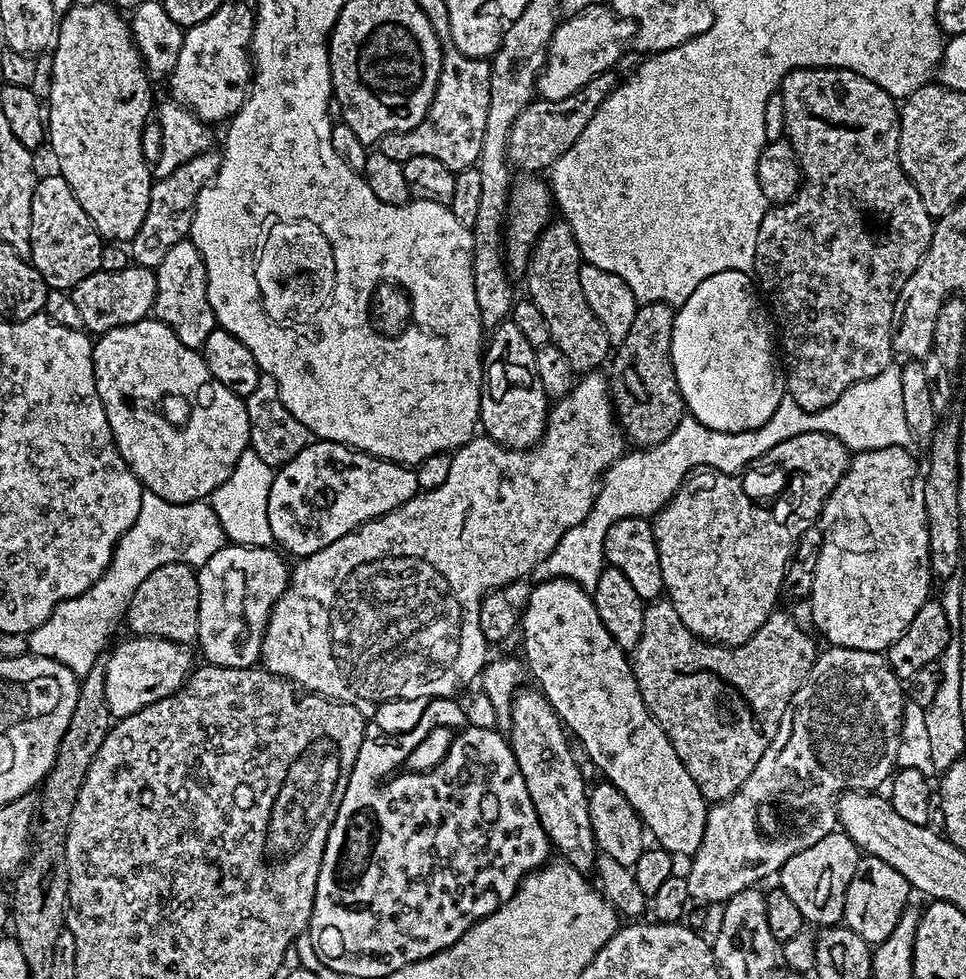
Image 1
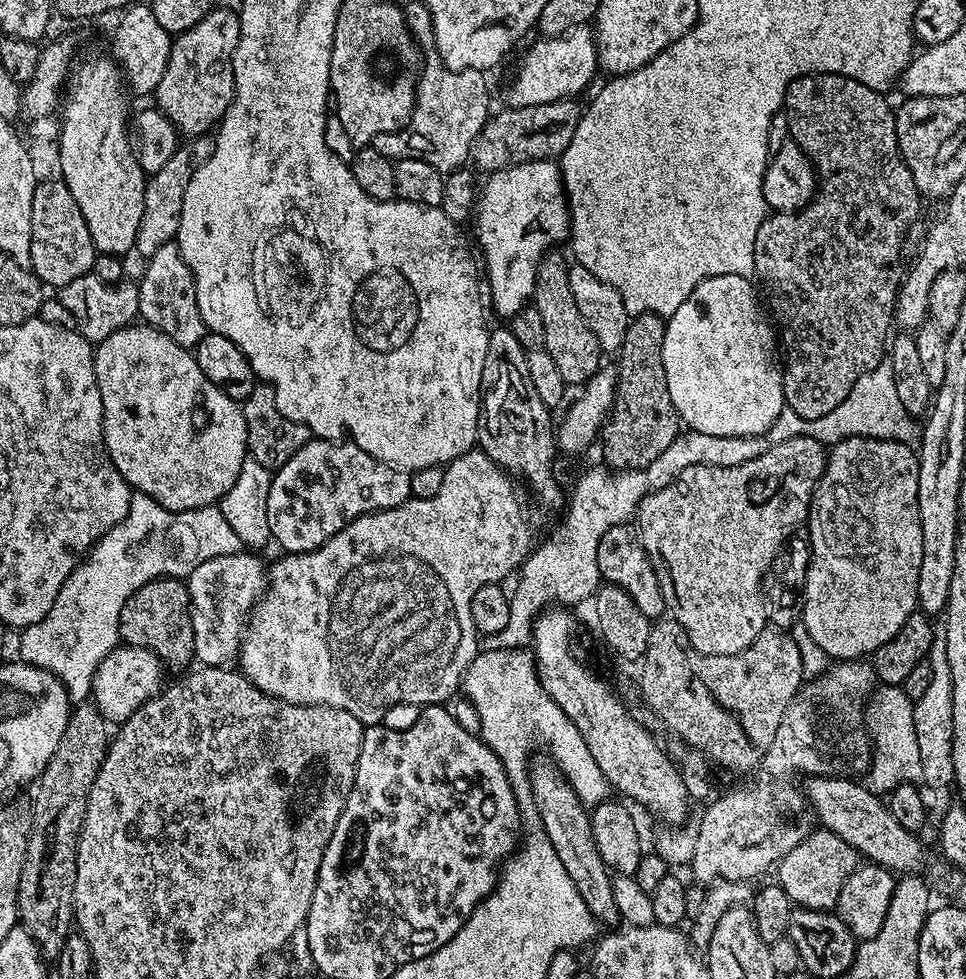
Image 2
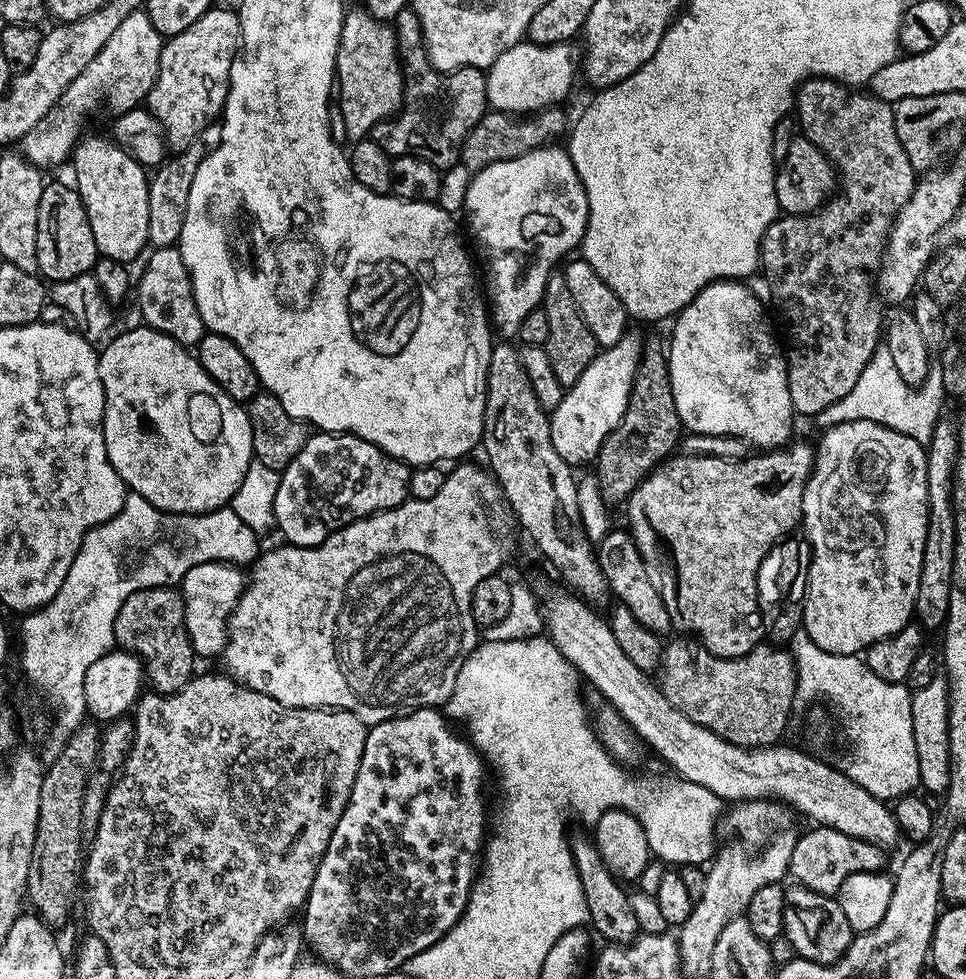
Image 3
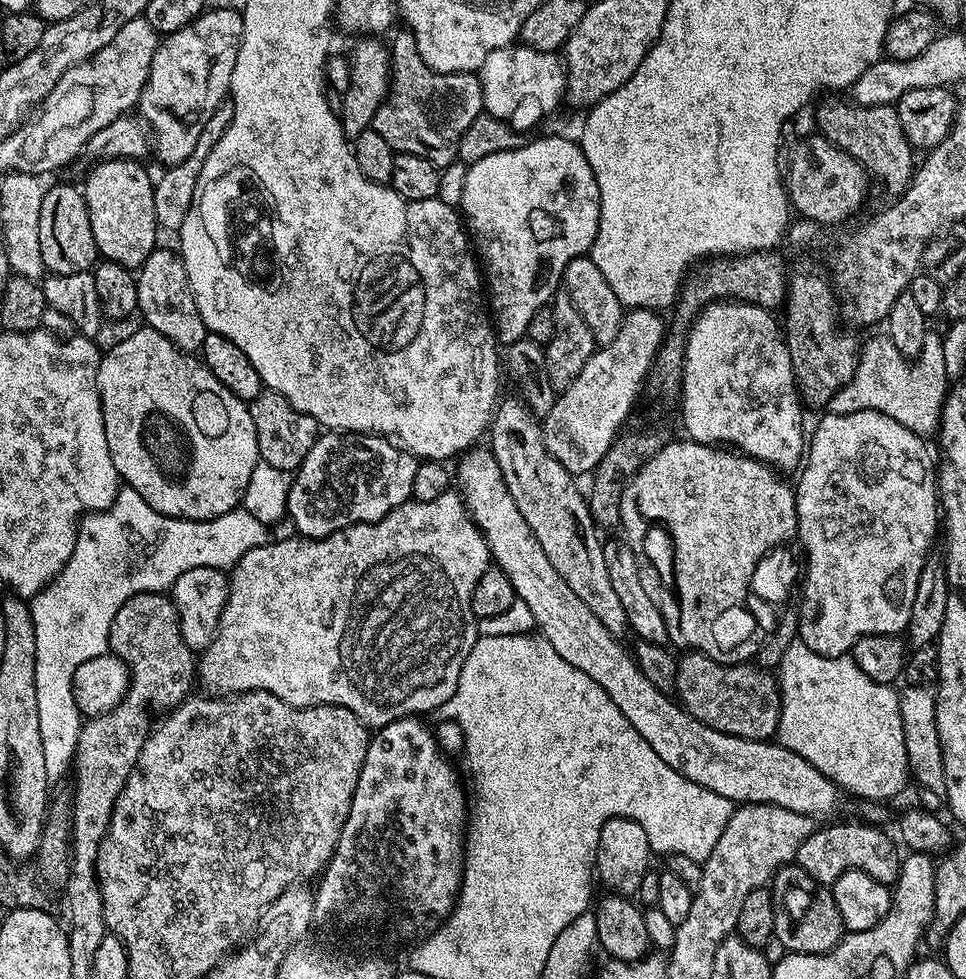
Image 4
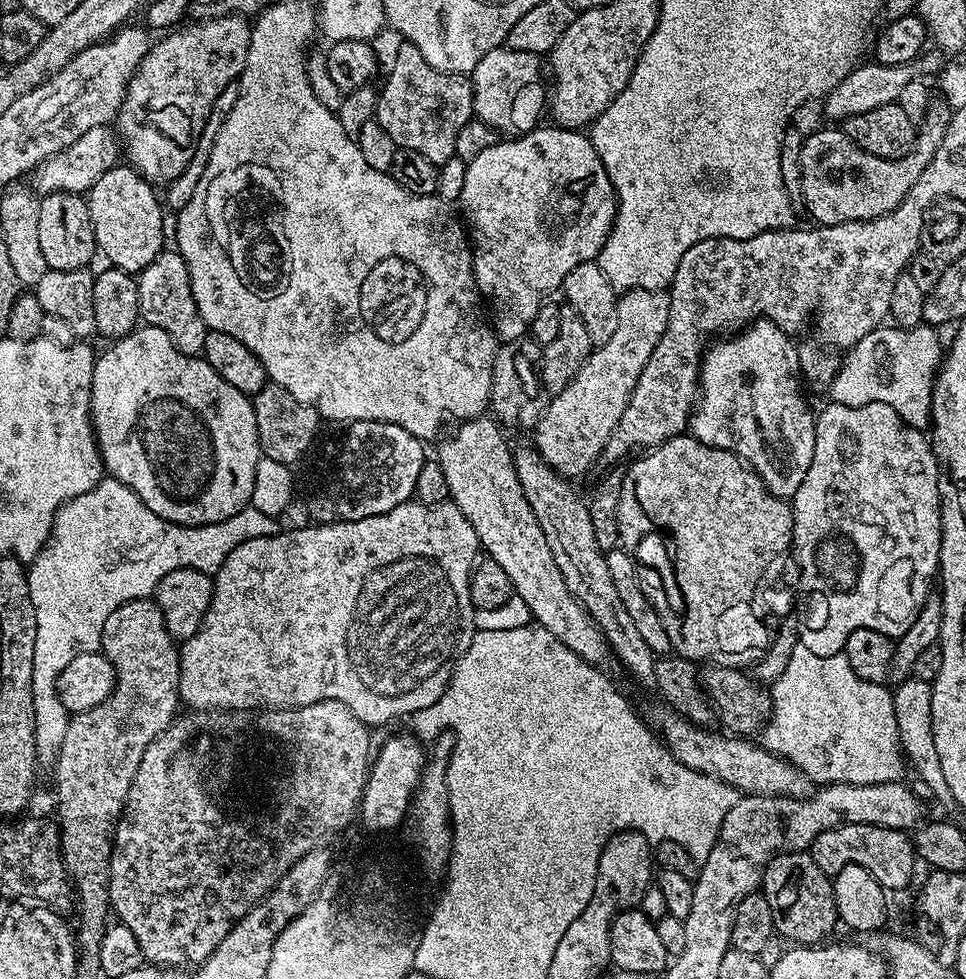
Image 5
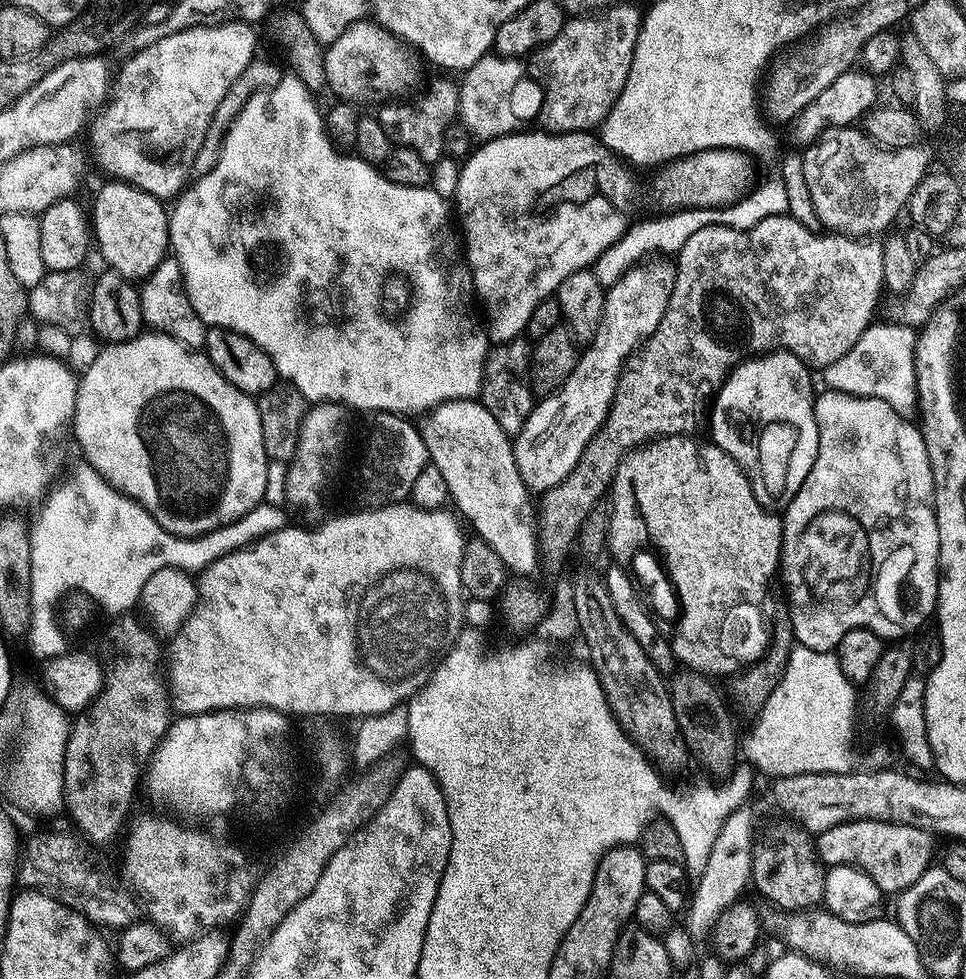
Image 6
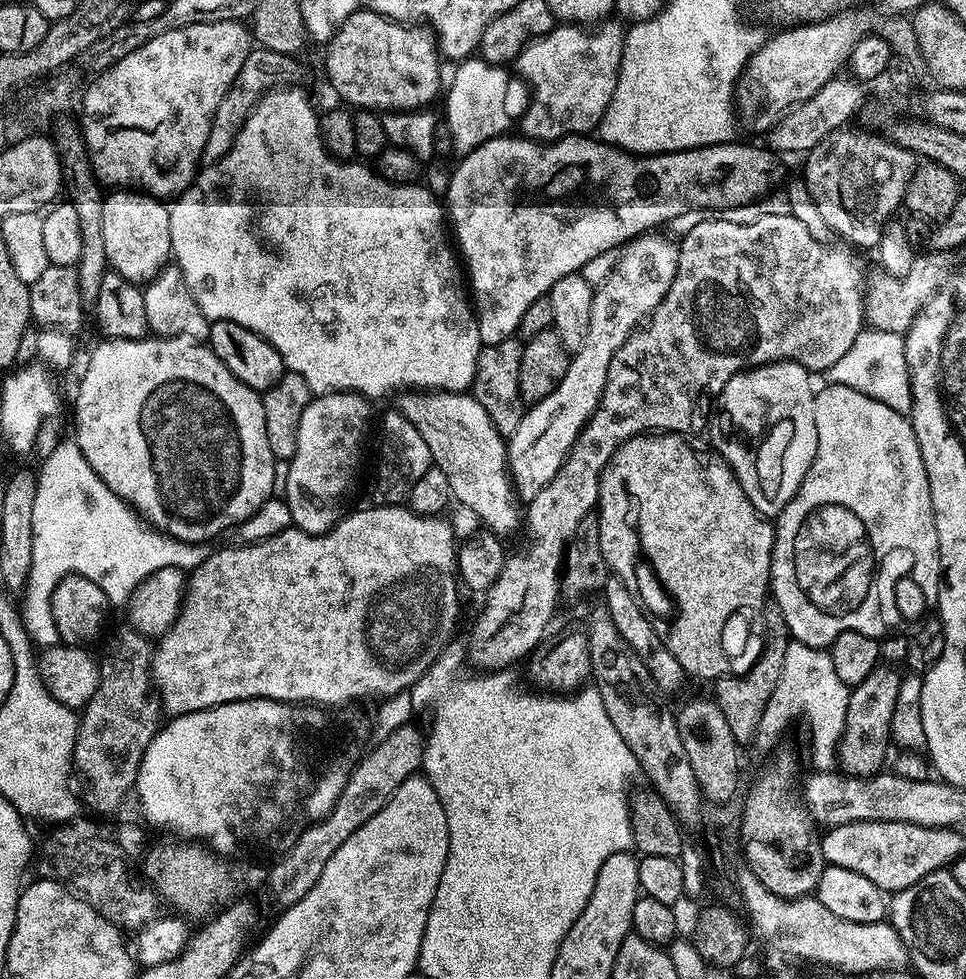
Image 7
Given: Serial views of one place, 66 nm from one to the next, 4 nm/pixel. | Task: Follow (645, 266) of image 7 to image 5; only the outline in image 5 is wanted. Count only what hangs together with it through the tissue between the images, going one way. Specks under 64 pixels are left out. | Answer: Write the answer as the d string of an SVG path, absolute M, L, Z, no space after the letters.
M634 288L623 293L616 302L616 329L604 344L599 345L588 357L587 362L574 374L570 386L566 390L555 393L549 399L548 407L540 416L535 426L534 447L541 458L550 467L565 478L580 476L592 463L597 463L600 451L606 446L614 426L618 426L618 418L622 418L622 410L626 410L630 394L646 366L650 362L650 354L654 354L654 346L658 346L658 338L662 338L662 330L666 330L668 321L668 292L648 292L644 288Z

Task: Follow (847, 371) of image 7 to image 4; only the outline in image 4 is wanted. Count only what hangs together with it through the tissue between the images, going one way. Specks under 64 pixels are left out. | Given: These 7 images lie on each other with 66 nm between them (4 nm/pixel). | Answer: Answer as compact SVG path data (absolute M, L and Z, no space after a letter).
M925 331L924 345L911 362L887 335L880 334L859 345L856 369L852 377L842 386L842 390L834 394L834 398L830 398L826 408L834 414L878 410L894 418L894 422L902 422L906 430L928 438L931 437L931 432L933 435L940 427L940 411L944 409L944 398L948 395L949 387L950 377L946 370L944 342L939 331Z

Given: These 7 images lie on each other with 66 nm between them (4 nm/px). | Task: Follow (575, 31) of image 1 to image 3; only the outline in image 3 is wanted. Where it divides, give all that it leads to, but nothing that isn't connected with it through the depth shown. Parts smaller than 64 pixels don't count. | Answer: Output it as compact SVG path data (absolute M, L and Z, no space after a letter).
M521 42L510 46L486 70L486 94L488 95L488 108L497 112L509 114L540 113L545 108L563 105L568 91L572 88L572 79L578 76L578 64L572 61L571 47L568 44L534 44Z

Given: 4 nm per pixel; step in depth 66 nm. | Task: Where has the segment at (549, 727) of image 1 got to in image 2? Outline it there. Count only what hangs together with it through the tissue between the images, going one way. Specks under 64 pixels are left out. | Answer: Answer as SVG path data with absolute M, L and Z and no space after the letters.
M536 754L529 759L528 781L539 827L543 828L546 838L550 838L550 846L554 846L554 854L558 854L566 874L570 874L570 882L578 886L578 894L582 894L586 910L590 910L592 917L601 925L619 925L621 919L612 890L613 873L608 865L602 862L602 854L598 854L589 809L580 801L562 770L547 754Z

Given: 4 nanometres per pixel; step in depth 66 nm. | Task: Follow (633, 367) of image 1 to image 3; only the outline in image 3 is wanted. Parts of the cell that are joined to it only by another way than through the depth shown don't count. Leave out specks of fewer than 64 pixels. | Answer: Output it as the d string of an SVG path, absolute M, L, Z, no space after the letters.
M645 339L640 354L640 365L634 374L624 420L609 434L606 442L602 442L600 453L594 461L594 469L596 468L594 479L596 485L600 488L600 496L605 505L613 506L612 504L620 501L621 503L627 501L633 490L651 474L653 468L663 464L677 451L681 440L682 425L678 418L678 410L674 406L674 394L668 377L668 357L665 345L663 343L659 344L656 340Z

